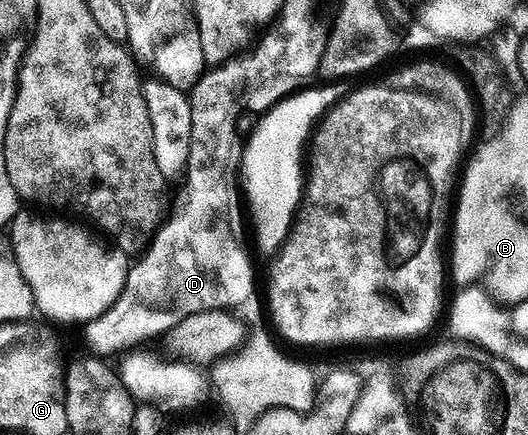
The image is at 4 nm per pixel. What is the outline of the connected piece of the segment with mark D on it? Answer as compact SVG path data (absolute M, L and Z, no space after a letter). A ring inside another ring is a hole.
M282 27L280 31L275 34L269 34L267 31L261 34L261 37L256 44L249 51L243 52L241 55L235 55L229 61L224 61L215 64L213 67L207 68L202 74L202 77L195 82L193 89L189 90L188 96L190 99L190 110L192 111L192 139L190 140L190 150L188 151L188 159L186 160L186 167L184 170L184 178L186 182L182 185L182 190L178 193L178 198L173 198L172 208L169 210L168 216L163 220L158 232L154 234L154 240L146 246L144 252L137 258L138 261L129 266L126 271L126 283L121 286L118 294L118 302L111 305L108 311L104 311L99 317L98 325L118 325L118 333L152 333L156 339L161 338L163 334L170 331L174 326L184 320L182 313L146 313L146 309L150 309L150 305L162 305L162 301L175 302L178 301L178 309L197 309L198 312L208 311L209 309L223 309L234 311L238 308L237 305L242 305L254 293L254 261L250 258L252 255L251 246L246 246L246 241L242 238L242 215L244 219L244 201L240 196L240 170L242 167L242 151L244 146L243 134L238 134L238 120L241 119L245 113L254 113L254 115L261 115L267 110L273 108L278 101L283 97L287 97L297 90L300 90L309 82L309 77L312 78L317 74L318 64L320 63L320 55L322 49L306 49L306 41L304 35L298 41L300 35L290 37L290 29Z

